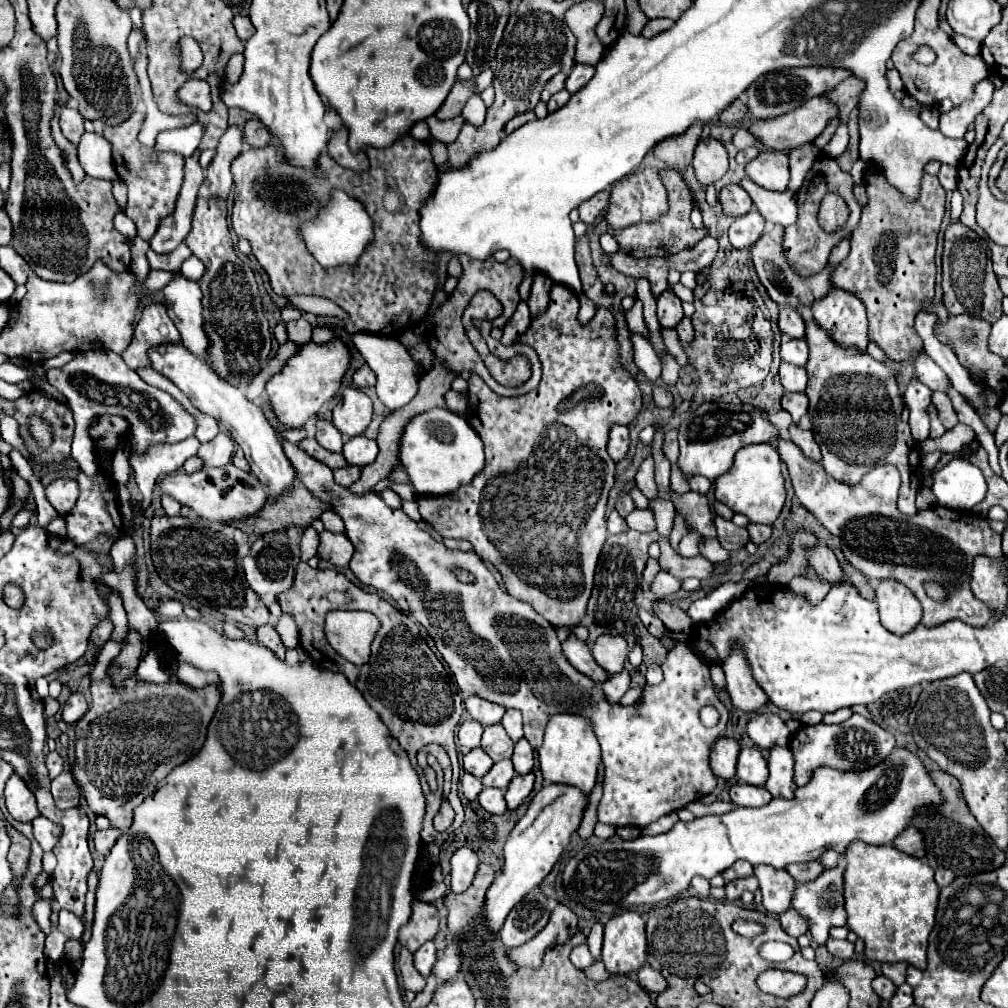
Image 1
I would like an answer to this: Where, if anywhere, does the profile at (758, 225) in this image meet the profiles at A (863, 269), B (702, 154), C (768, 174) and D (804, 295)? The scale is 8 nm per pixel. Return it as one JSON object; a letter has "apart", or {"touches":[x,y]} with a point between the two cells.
{"A":"apart","B":"apart","C":"apart","D":{"touches":[759,236]}}

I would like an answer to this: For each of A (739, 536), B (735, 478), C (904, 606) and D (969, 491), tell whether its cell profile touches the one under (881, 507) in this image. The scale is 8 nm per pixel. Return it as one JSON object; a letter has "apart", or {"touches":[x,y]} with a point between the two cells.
{"A":"apart","B":{"touches":[777,452]},"C":{"touches":[908,590]},"D":{"touches":[953,509]}}

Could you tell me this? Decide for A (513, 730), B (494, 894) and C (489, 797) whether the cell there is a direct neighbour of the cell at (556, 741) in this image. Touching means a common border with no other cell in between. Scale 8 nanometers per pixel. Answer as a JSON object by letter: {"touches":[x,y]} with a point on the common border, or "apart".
{"A":"apart","B":{"touches":[568,785]},"C":"apart"}

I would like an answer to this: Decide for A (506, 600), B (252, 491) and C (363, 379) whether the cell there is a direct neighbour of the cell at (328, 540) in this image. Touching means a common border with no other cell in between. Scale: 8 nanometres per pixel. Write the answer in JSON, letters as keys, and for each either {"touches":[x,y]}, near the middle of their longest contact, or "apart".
{"A":{"touches":[352,547]},"B":"apart","C":"apart"}

